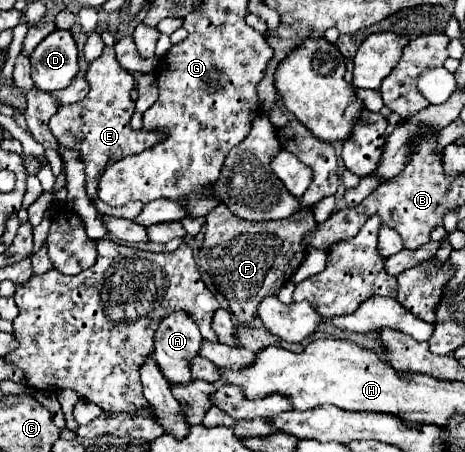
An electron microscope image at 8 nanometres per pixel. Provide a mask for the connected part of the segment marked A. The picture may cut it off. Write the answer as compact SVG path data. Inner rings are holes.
M172 312L164 320L160 320L152 356L170 384L194 382L190 360L198 356L200 344L200 330L186 312Z

